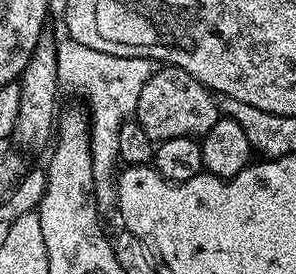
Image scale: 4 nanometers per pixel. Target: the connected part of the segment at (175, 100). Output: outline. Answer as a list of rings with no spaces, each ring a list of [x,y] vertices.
[[[173,67],[159,68],[140,92],[136,120],[156,143],[181,137],[203,138],[217,123],[220,105],[215,94],[188,71]]]

